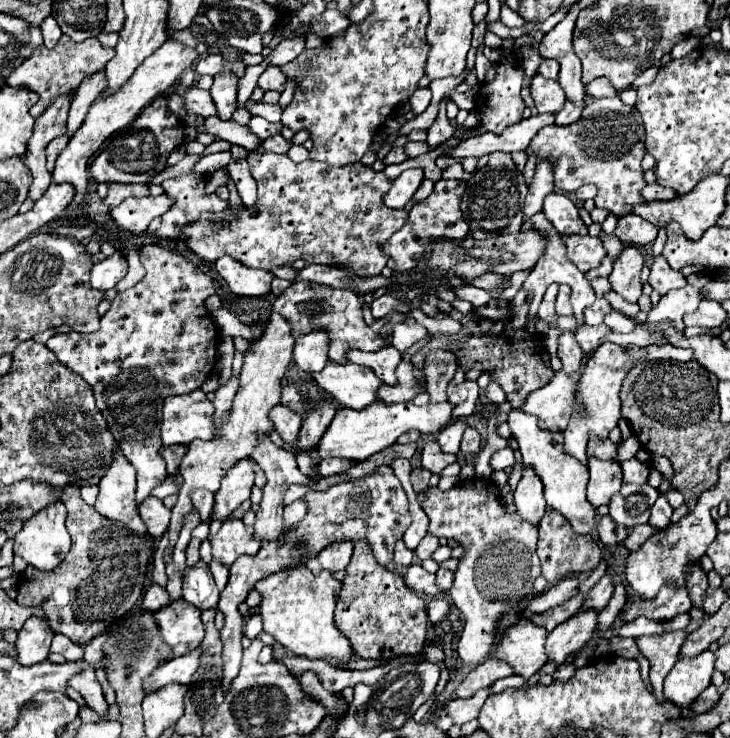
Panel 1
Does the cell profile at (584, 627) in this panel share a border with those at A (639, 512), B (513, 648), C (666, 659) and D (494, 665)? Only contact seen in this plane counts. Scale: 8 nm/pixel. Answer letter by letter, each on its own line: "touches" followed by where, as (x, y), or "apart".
A: apart
B: touches (545, 647)
C: apart
D: apart

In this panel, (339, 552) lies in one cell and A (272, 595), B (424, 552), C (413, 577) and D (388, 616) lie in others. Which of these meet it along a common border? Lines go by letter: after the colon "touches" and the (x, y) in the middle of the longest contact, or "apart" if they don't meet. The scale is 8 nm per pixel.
A: touches (316, 574)
B: apart
C: apart
D: touches (350, 557)

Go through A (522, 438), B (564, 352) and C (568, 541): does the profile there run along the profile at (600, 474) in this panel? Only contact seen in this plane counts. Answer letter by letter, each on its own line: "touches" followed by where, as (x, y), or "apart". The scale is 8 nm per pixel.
A: touches (586, 488)
B: apart
C: apart

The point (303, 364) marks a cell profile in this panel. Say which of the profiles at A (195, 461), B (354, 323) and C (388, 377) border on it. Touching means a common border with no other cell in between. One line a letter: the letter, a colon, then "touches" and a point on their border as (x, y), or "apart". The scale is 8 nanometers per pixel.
A: touches (292, 351)
B: touches (323, 334)
C: apart

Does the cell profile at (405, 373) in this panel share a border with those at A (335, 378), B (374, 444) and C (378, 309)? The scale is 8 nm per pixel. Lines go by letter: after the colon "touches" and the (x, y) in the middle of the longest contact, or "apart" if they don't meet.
A: touches (378, 390)
B: touches (393, 403)
C: apart

